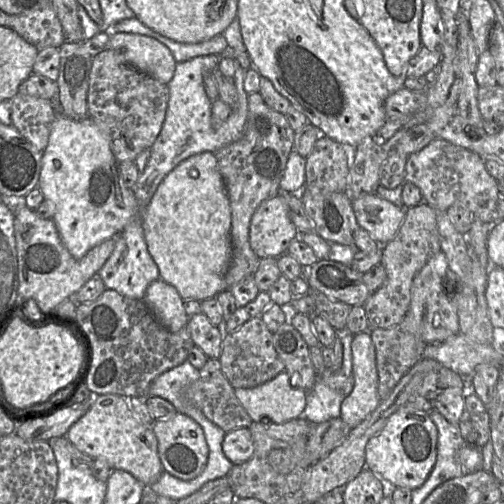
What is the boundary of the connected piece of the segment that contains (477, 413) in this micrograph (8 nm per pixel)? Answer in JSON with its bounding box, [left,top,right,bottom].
[458,392,490,448]

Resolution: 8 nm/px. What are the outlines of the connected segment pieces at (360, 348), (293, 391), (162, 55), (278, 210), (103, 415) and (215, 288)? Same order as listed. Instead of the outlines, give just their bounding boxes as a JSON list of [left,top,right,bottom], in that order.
[[340,331,379,428],[235,371,306,423],[106,32,176,84],[249,195,299,258],[66,395,163,487],[142,153,232,301]]

